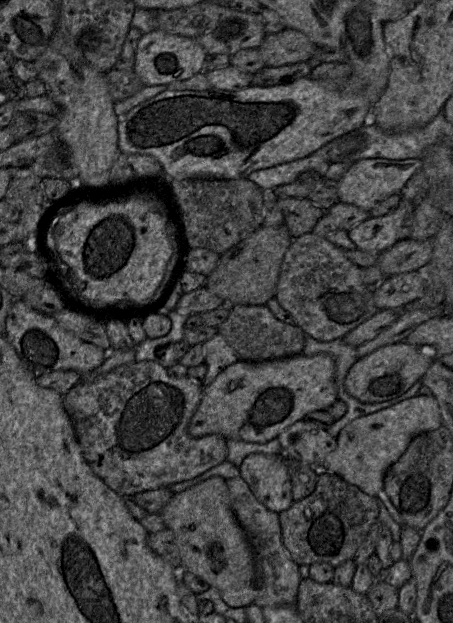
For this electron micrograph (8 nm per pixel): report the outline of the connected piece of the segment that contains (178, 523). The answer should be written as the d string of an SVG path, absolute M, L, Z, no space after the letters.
M213 476L173 494L159 514L166 528L174 534L181 557L181 570L193 573L216 588L230 607L246 607L254 602L258 595L254 553L232 510L224 478Z

